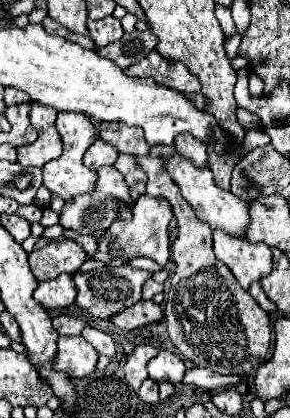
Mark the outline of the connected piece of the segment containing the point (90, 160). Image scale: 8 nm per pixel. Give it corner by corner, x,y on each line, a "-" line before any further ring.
97,139
97,141
87,149
87,153
85,153
85,157
83,157
83,163
85,163
89,169
95,169
95,171
97,171
97,169
103,167
103,165
115,165
117,157
119,157
119,151
115,151
115,147
111,147
111,145
103,143
101,139

